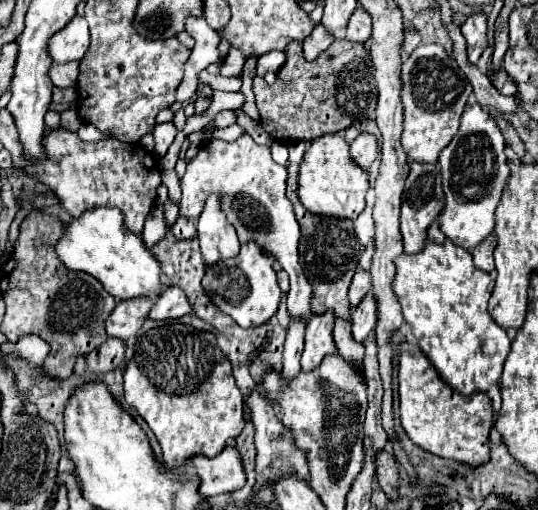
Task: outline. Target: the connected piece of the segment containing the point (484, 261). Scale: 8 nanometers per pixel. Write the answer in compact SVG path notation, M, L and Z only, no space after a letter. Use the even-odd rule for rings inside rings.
M492 232L488 238L482 240L482 244L478 244L474 250L472 250L472 256L474 256L474 264L480 268L480 270L486 270L486 272L492 272L494 270L494 258L492 258L492 252L494 252L494 246L496 246L496 234Z

